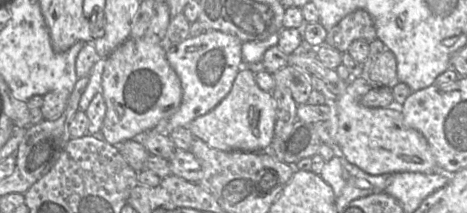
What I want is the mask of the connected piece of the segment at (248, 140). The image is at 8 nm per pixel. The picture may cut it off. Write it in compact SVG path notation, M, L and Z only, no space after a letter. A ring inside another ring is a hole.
M242 67L230 92L208 113L197 117L187 126L194 138L221 151L268 151L274 138L275 102L271 92L263 91L255 81L255 74Z

